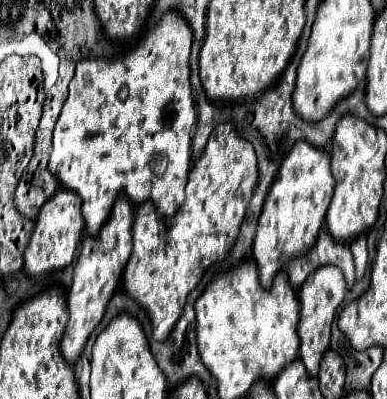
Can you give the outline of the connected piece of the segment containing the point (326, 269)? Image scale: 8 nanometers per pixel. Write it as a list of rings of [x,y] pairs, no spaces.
[[[322,265],[320,269],[316,269],[316,273],[312,273],[312,277],[308,277],[308,281],[304,281],[304,285],[298,291],[298,299],[300,299],[298,335],[302,341],[300,359],[312,377],[318,375],[320,357],[324,355],[324,351],[328,351],[330,325],[332,325],[338,305],[344,301],[344,295],[346,295],[346,283],[344,283],[342,273],[334,265]]]

